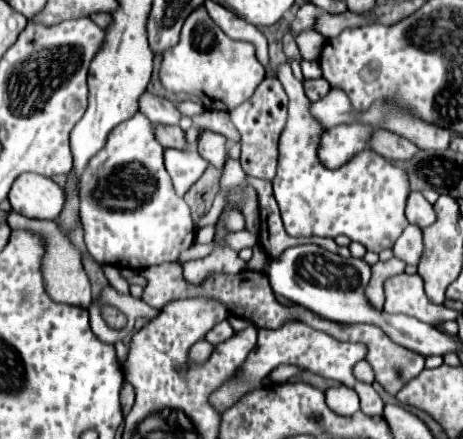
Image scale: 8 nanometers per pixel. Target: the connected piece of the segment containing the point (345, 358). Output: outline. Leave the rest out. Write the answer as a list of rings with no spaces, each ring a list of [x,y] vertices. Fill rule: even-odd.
[[[286,322],[278,330],[258,330],[258,346],[250,352],[250,356],[246,358],[246,364],[242,364],[242,368],[224,386],[220,386],[218,390],[214,390],[214,394],[210,394],[210,404],[214,404],[214,408],[218,408],[218,414],[222,414],[226,408],[236,404],[244,394],[252,392],[252,386],[258,386],[276,366],[294,364],[298,368],[320,374],[324,378],[338,380],[340,384],[356,390],[362,412],[382,414],[384,402],[376,394],[376,390],[370,384],[364,384],[352,376],[352,366],[356,362],[364,360],[364,356],[366,356],[364,344],[340,344],[332,336],[326,336],[302,322]]]

